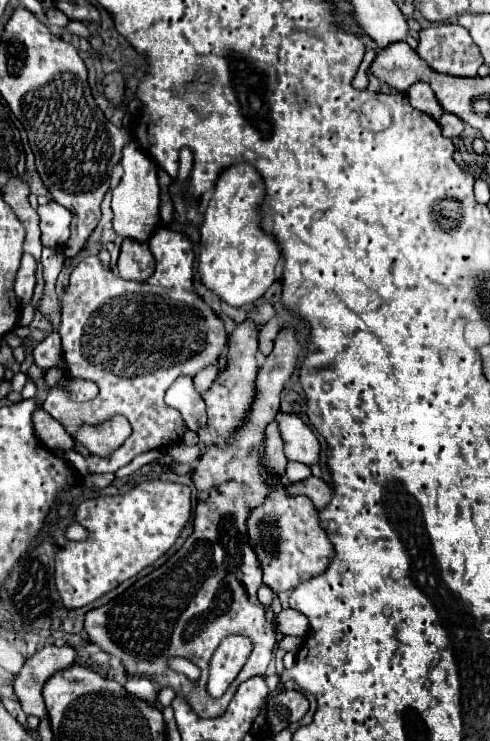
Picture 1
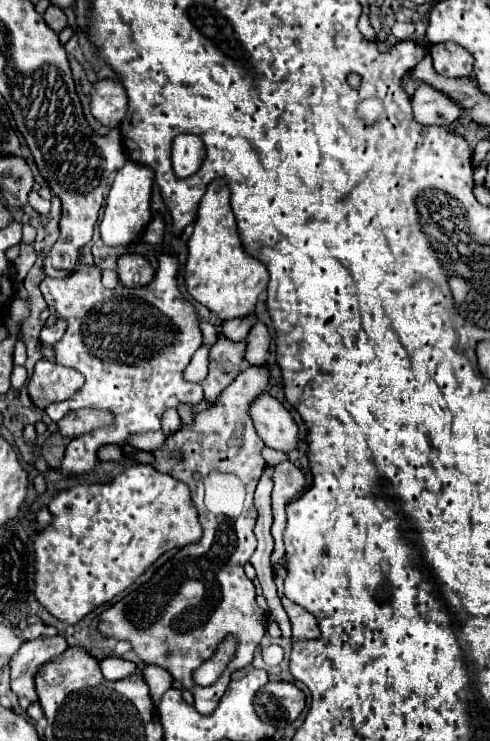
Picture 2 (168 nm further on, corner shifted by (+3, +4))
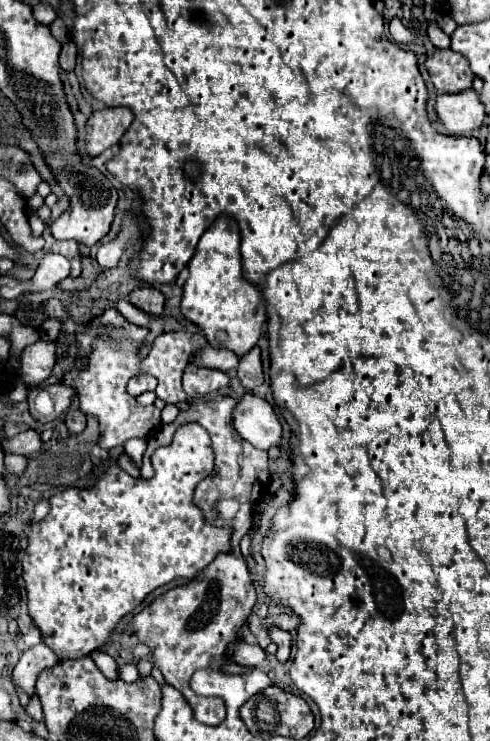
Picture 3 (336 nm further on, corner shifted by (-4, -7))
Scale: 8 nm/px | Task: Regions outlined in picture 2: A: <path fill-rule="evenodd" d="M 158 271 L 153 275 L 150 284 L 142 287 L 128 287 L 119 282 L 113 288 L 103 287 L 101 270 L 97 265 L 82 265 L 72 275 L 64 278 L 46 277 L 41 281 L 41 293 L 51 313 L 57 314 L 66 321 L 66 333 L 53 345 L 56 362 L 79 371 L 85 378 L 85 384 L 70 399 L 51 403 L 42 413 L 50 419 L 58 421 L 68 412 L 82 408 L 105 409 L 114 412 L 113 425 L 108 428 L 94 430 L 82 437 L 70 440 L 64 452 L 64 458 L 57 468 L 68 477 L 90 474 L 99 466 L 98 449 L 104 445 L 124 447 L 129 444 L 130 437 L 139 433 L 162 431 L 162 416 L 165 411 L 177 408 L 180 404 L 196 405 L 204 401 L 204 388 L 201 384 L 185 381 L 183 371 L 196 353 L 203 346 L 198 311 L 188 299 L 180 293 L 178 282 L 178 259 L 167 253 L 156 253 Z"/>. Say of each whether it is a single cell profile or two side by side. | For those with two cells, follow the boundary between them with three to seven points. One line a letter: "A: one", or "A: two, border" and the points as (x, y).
A: one

